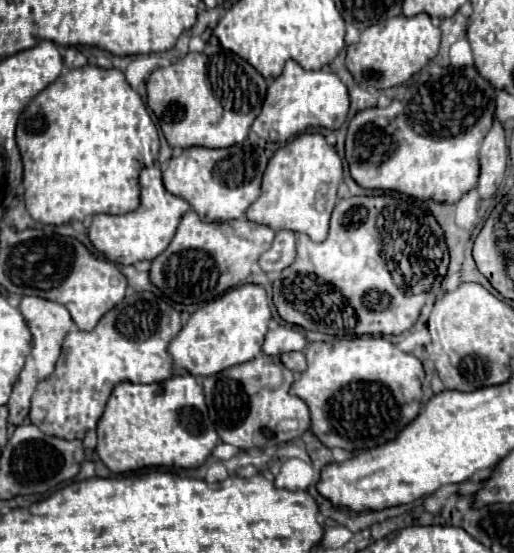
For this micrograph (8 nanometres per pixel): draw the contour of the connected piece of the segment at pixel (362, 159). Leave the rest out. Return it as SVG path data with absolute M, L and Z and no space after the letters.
M429 62L419 70L403 98L395 98L387 108L365 108L353 116L347 130L345 158L353 180L363 188L395 190L417 200L457 202L465 192L477 186L479 180L479 148L485 134L493 126L495 88L473 66L443 68Z

